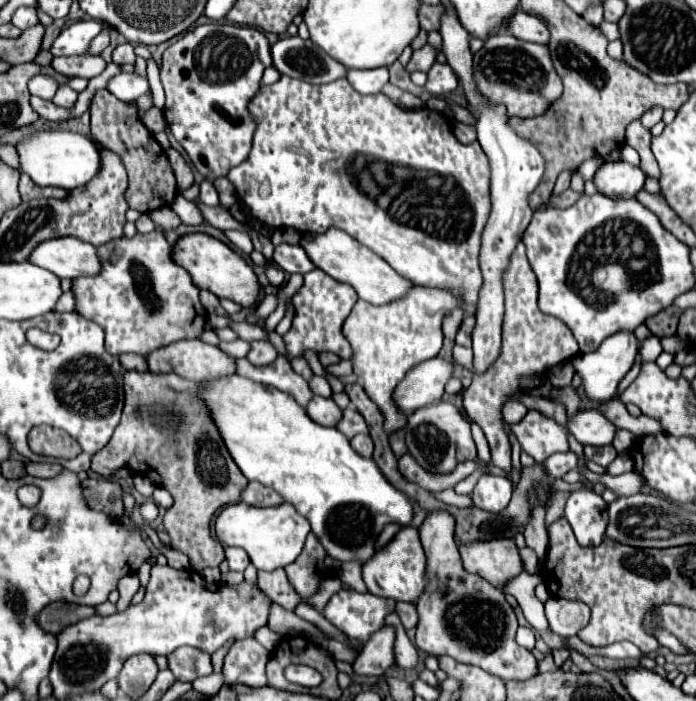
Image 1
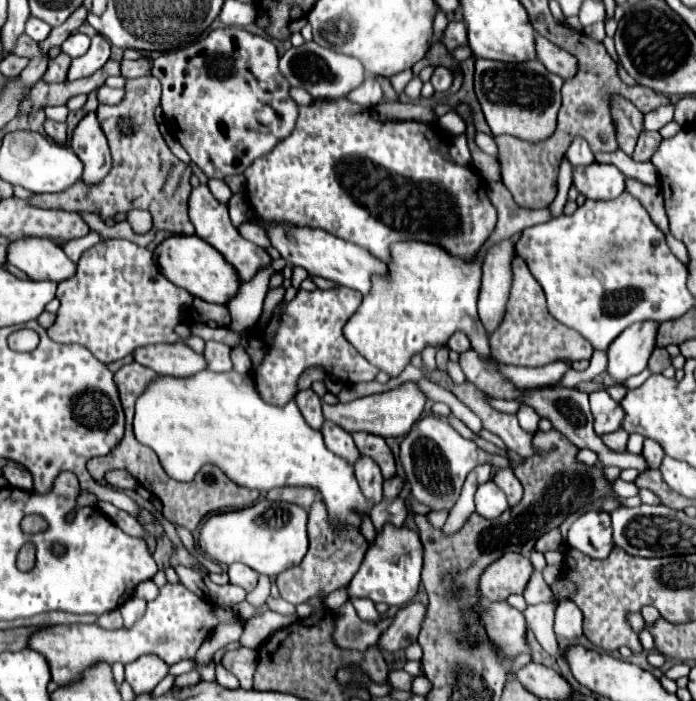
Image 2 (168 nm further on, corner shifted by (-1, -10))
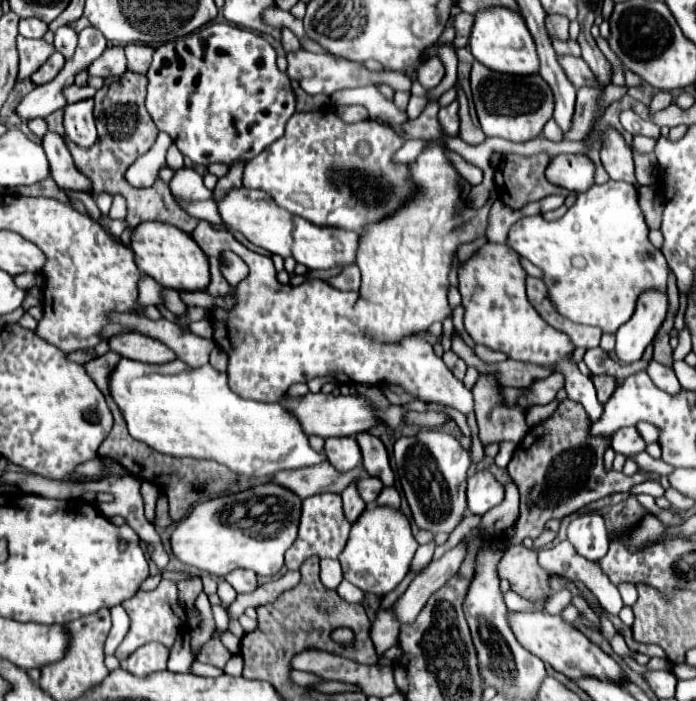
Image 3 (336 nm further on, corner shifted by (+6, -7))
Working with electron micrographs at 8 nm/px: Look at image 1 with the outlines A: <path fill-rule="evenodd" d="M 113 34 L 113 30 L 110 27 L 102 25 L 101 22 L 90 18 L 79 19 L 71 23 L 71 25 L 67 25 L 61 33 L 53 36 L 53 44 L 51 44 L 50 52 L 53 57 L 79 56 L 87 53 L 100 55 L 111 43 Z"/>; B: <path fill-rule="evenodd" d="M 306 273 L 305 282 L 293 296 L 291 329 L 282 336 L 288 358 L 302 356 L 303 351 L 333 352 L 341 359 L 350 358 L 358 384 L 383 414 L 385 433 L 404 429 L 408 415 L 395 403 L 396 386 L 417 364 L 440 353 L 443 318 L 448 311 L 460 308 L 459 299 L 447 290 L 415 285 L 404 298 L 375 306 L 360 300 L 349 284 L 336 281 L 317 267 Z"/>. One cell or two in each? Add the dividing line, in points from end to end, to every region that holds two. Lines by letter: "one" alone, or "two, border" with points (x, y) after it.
A: two, border (104, 26), (91, 41), (88, 52)
B: two, border (359, 298), (350, 309), (341, 326), (341, 333), (351, 349), (350, 359)

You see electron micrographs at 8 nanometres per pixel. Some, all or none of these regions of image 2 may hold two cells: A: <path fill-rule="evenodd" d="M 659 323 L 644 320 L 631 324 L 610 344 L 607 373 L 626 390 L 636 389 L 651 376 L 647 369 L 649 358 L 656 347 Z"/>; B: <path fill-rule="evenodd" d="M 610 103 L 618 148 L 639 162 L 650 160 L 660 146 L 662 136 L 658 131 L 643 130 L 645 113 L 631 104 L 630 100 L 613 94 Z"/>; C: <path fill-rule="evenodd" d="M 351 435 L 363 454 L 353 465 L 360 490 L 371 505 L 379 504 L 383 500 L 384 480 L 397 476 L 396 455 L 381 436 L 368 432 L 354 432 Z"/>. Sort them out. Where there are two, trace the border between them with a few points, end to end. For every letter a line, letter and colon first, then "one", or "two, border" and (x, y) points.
A: two, border (646, 369), (644, 368), (638, 373), (627, 377), (620, 384)
B: two, border (643, 130), (638, 135), (631, 155)
C: two, border (363, 456), (367, 455), (371, 458), (378, 465), (381, 474), (385, 478)

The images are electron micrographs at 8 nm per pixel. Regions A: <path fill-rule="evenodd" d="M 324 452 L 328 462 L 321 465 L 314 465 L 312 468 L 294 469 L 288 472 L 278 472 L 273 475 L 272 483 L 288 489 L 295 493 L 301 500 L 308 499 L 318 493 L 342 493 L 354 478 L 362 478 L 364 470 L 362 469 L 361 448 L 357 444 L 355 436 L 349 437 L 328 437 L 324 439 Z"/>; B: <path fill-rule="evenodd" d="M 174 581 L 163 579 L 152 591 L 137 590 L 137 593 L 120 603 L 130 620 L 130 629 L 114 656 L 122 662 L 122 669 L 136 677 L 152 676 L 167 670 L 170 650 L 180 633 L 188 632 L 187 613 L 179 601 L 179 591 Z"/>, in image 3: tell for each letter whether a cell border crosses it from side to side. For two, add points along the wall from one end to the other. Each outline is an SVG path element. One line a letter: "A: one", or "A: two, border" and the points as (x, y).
A: two, border (328, 461), (341, 473), (350, 471), (353, 468), (361, 468)
B: two, border (169, 650), (164, 645), (152, 641), (136, 648), (122, 662)

